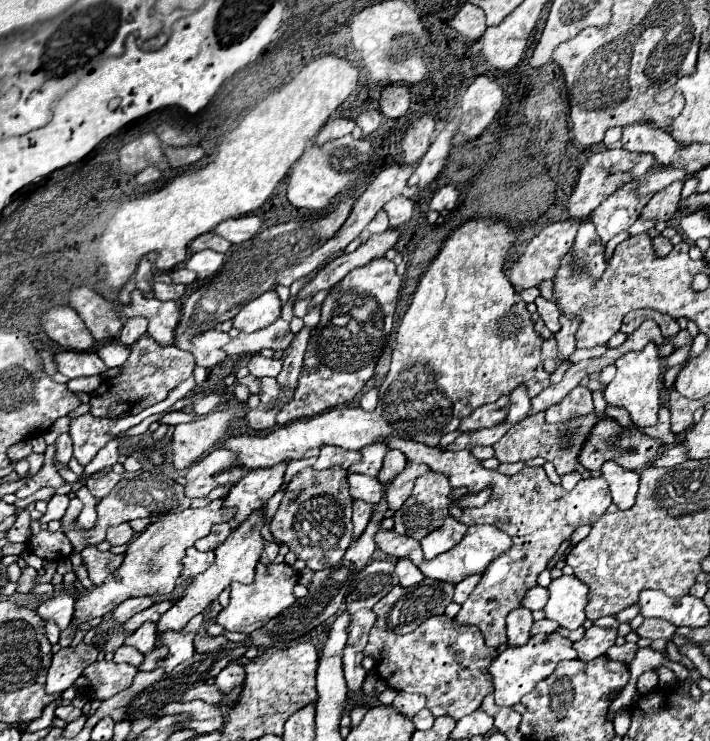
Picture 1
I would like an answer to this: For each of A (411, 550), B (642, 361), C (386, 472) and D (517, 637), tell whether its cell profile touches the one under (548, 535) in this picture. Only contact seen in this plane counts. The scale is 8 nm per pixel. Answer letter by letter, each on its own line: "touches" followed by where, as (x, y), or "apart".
A: apart
B: apart
C: touches (401, 452)
D: touches (506, 624)

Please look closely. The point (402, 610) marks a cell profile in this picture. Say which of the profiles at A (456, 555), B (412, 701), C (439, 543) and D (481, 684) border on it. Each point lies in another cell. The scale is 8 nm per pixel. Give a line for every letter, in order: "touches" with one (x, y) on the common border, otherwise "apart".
A: touches (440, 580)
B: apart
C: apart
D: touches (408, 632)

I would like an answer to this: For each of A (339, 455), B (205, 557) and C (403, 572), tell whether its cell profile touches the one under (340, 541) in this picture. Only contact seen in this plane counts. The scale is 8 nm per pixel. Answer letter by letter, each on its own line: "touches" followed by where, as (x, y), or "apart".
A: touches (330, 468)
B: apart
C: apart

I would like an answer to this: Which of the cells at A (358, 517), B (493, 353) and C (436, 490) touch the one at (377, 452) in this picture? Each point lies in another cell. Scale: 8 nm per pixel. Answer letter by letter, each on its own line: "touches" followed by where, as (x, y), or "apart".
A: apart
B: touches (372, 444)
C: apart

